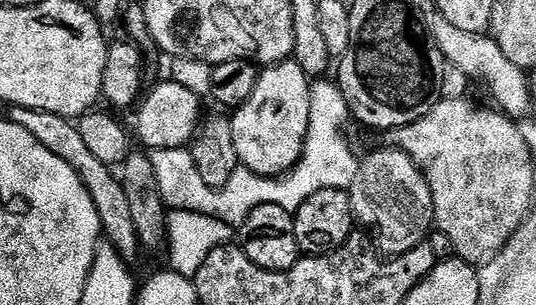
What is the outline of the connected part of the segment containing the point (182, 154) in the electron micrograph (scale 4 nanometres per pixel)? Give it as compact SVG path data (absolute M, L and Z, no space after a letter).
M333 80L314 81L309 87L309 99L311 116L301 156L285 173L271 178L238 168L225 185L213 188L201 178L188 149L181 147L150 151L152 168L155 170L160 195L163 196L166 207L195 211L240 228L250 212L259 208L259 204L279 204L279 208L296 212L303 200L307 200L307 196L315 196L315 192L323 188L348 190L355 180L359 158L358 155L353 155L353 146L345 135L345 125L351 122L347 100L344 99L338 83Z

